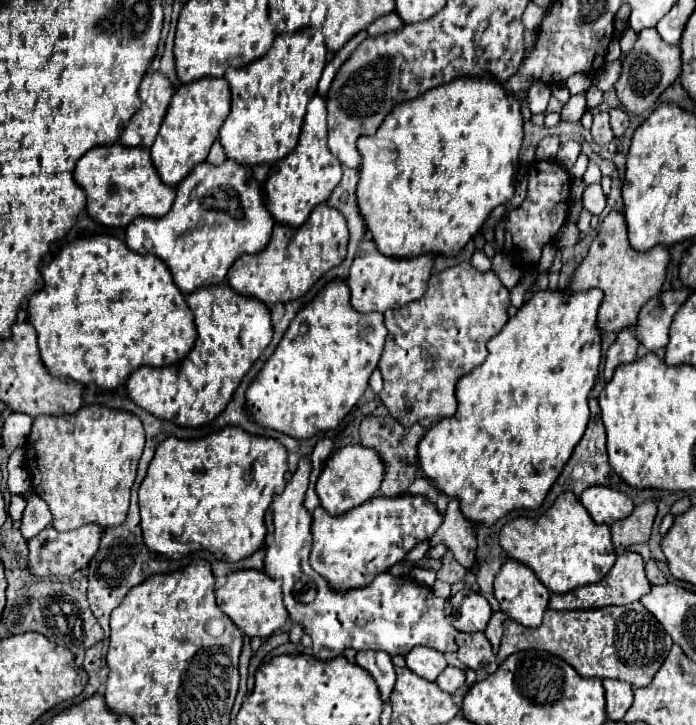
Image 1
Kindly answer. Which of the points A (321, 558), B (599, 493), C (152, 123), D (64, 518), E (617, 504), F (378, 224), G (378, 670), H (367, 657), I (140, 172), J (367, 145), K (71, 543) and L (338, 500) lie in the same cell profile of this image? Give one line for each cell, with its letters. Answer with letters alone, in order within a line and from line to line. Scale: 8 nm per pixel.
A
B E
C
D
F J
G H
I
K
L

